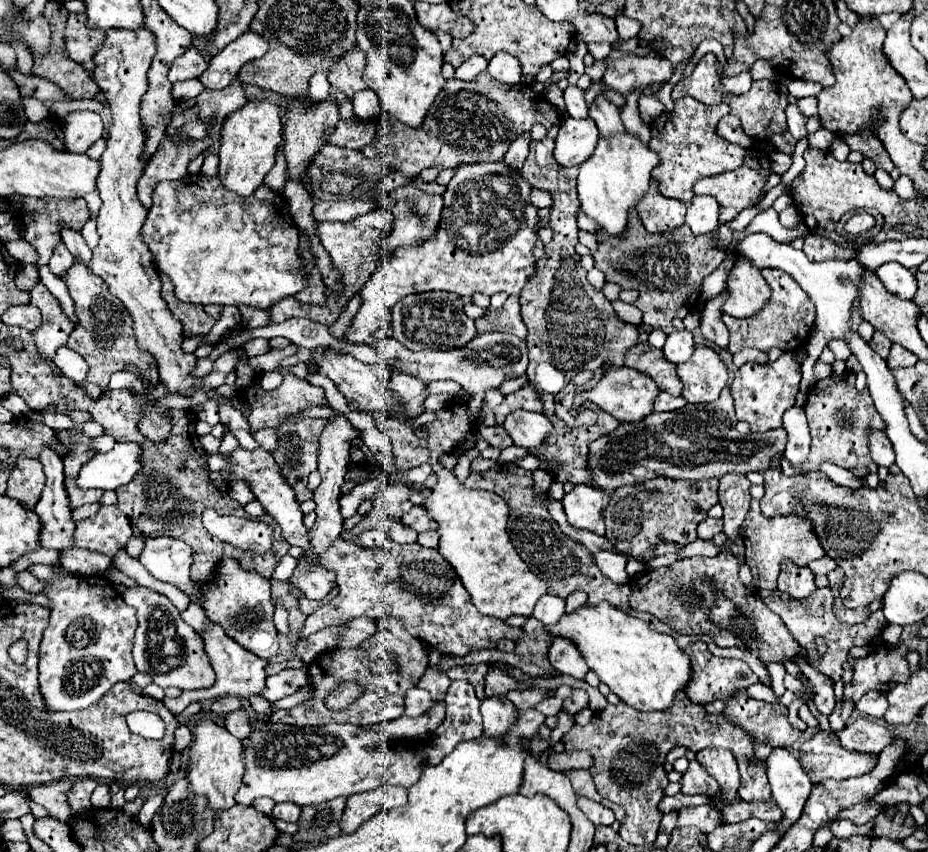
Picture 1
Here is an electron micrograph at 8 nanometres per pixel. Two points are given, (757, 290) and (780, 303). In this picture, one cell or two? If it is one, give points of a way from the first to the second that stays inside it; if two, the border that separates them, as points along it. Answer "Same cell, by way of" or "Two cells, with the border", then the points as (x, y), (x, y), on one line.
Two cells, with the border (749, 317), (762, 312), (772, 296), (771, 285), (761, 274), (761, 270)

